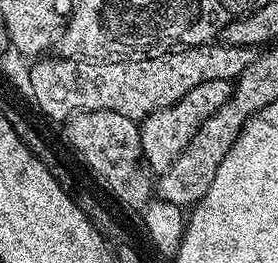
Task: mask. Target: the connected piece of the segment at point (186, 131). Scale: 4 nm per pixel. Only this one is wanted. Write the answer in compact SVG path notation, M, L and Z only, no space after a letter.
M210 81L193 87L176 105L153 111L149 116L142 118L138 126L143 159L152 174L164 173L173 167L173 163L185 151L193 135L203 124L210 113L216 113L229 100L233 92L232 82Z

